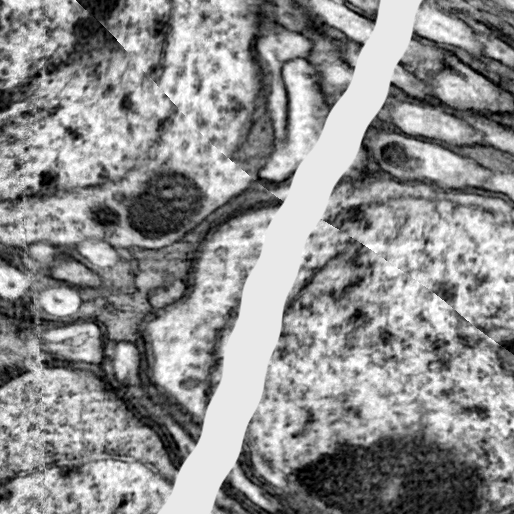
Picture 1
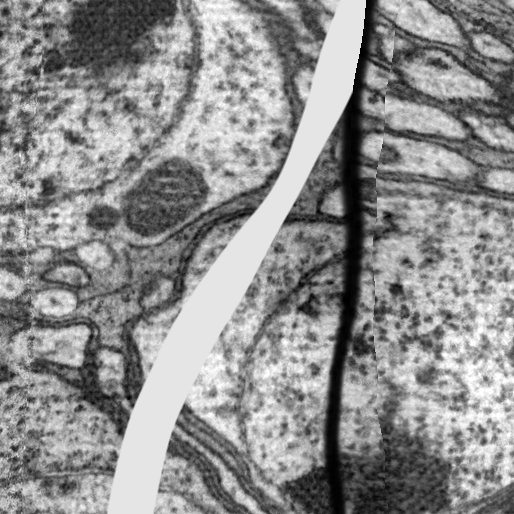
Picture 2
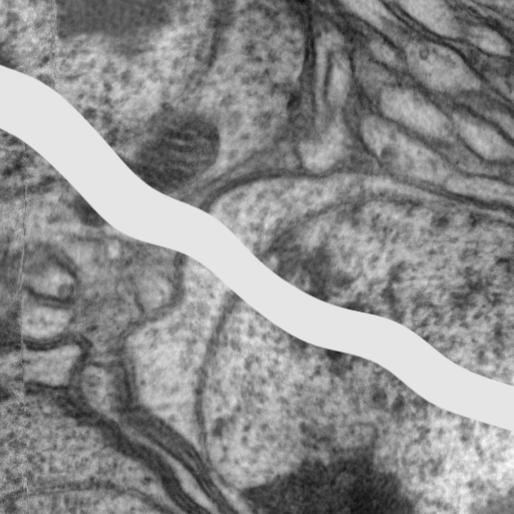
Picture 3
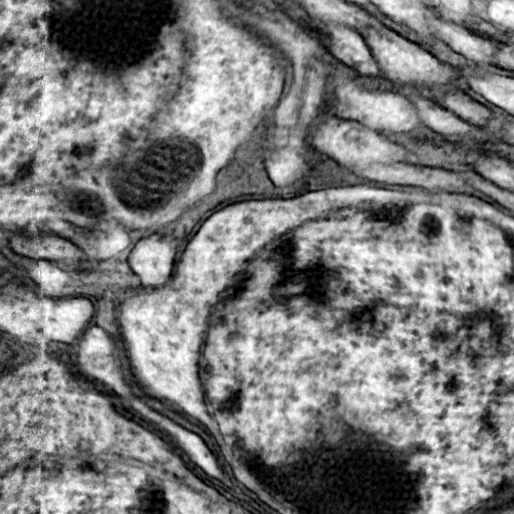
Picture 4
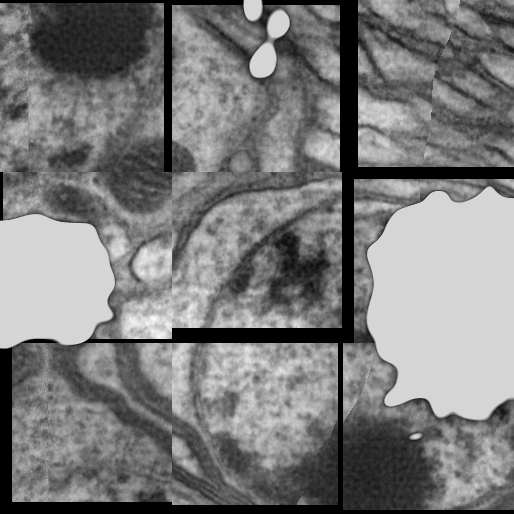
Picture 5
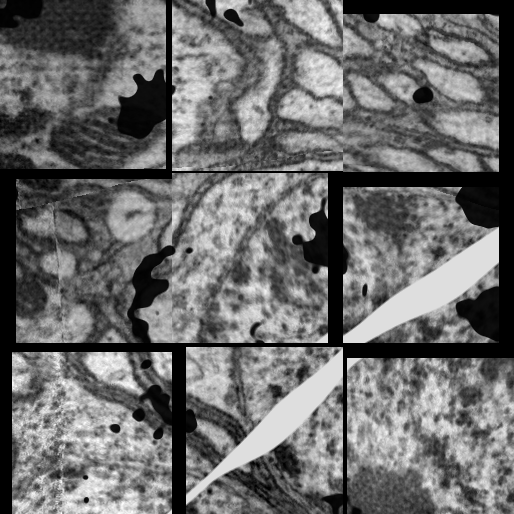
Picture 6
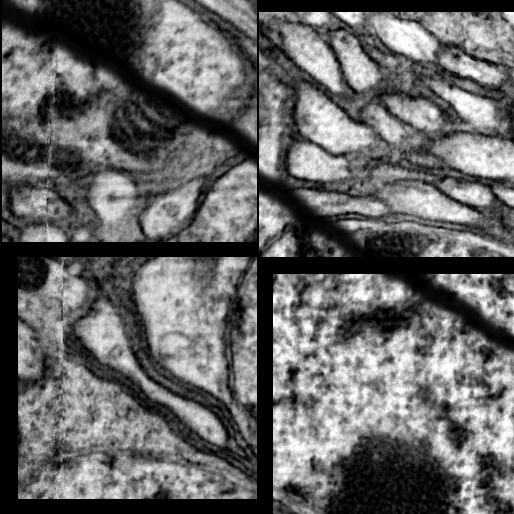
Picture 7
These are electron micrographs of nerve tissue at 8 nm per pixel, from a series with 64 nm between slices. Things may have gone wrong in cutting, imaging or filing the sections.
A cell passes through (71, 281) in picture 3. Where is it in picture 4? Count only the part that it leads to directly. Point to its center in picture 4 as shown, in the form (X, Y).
(34, 247)

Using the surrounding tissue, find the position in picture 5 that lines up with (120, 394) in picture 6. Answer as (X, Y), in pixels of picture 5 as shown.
(102, 396)

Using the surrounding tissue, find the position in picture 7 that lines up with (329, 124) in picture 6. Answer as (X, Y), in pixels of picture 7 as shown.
(349, 185)

